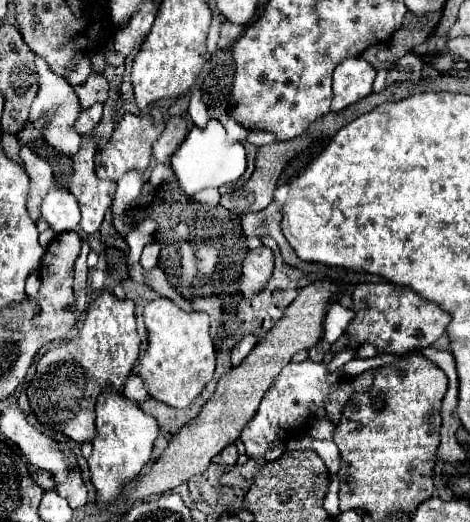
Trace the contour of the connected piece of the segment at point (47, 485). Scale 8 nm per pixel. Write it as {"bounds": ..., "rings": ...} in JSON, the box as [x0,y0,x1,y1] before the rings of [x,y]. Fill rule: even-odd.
{"bounds":[28,467,54,491],"rings":[[[28,467],[28,471],[30,471],[30,475],[32,475],[32,479],[44,489],[44,491],[48,491],[48,489],[54,489],[54,485],[52,485],[52,479],[48,477],[48,473],[40,473],[40,469],[32,469],[32,467]]]}

